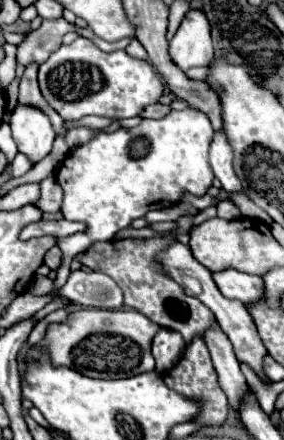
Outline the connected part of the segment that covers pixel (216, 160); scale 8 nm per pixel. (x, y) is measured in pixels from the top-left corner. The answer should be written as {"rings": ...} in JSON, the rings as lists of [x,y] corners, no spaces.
{"rings":[[[223,131],[215,133],[213,143],[211,143],[211,153],[209,153],[209,165],[213,169],[213,175],[219,179],[221,187],[231,195],[231,193],[243,193],[239,177],[235,177],[233,171],[233,153],[231,145],[225,137]]]}

